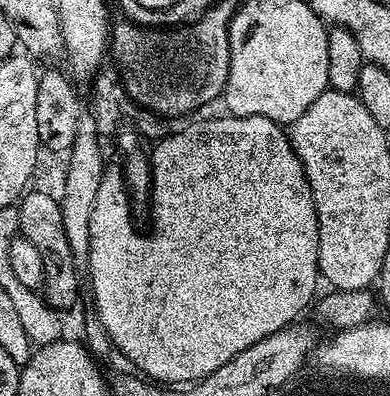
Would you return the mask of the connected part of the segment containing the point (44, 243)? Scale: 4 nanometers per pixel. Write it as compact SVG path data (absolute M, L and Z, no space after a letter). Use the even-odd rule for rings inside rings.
M28 191L18 201L19 229L22 239L37 246L41 254L45 277L45 300L56 310L71 308L79 300L79 276L75 267L73 250L69 250L69 238L65 238L65 222L61 222L61 206L58 199L47 192Z

